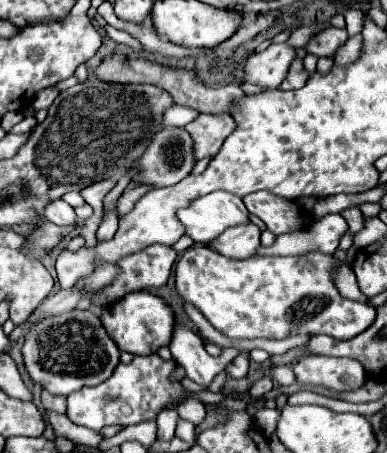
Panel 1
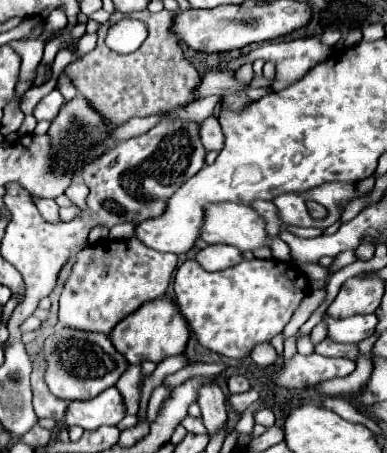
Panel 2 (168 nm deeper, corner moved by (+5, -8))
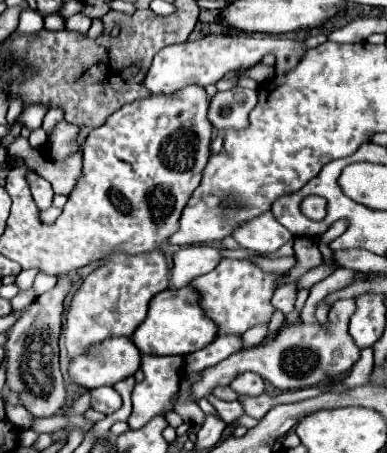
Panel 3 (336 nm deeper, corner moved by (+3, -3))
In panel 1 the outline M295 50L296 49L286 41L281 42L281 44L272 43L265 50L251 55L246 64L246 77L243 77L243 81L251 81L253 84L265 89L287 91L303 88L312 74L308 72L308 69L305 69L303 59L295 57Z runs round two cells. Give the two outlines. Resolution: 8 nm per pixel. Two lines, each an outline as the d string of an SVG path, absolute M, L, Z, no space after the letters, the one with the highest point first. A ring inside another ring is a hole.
M286 42L272 43L269 47L255 55L251 55L246 64L246 77L243 81L251 81L265 89L276 89L295 60L296 49Z
M295 58L291 66L289 66L285 79L283 79L283 82L281 82L279 86L276 86L276 89L287 91L303 88L311 76L312 74L310 74L308 69L305 69L305 65L303 65L303 59Z

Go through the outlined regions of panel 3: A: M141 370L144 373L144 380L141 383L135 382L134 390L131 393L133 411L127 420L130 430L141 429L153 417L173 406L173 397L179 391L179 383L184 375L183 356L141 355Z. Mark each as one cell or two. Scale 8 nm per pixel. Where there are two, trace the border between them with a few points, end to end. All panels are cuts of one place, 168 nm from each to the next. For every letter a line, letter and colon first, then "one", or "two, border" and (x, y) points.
A: one

